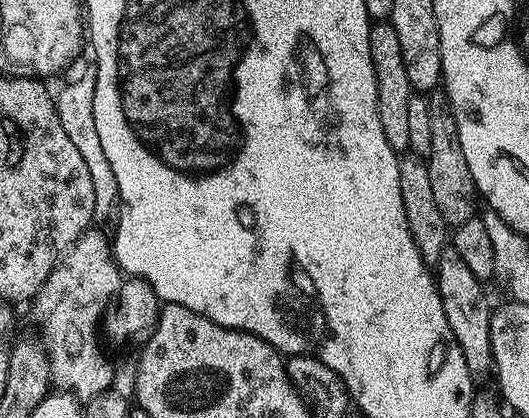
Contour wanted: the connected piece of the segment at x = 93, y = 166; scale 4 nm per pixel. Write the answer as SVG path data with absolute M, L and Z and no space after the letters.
M83 51L72 64L64 70L66 86L56 93L54 106L60 115L60 124L64 127L64 135L72 139L76 151L80 151L85 166L88 167L88 176L92 179L92 192L96 194L96 207L94 208L94 221L100 223L106 216L113 214L118 200L116 175L112 175L112 167L100 144L100 135L96 132L96 115L92 115L92 99L96 95L96 71L98 58L93 52Z

